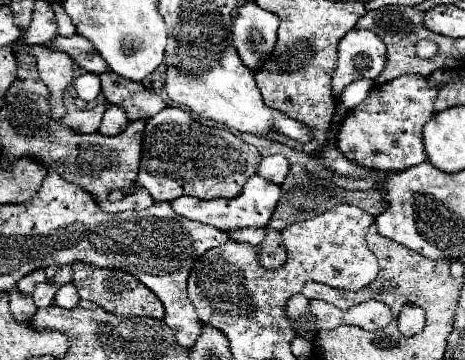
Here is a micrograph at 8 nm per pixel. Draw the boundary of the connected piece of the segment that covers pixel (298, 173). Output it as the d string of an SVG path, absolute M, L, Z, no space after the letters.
M292 164L286 180L282 182L282 198L280 198L280 204L278 204L278 208L274 210L274 214L268 222L268 228L282 232L286 226L294 224L294 222L314 218L318 214L324 214L326 210L330 210L336 204L354 204L354 206L362 208L364 212L368 212L374 218L380 216L388 208L388 200L384 200L384 192L380 192L380 190L364 190L364 192L346 190L342 186L332 184L330 180L314 178L310 172L306 172L306 168L302 164Z

